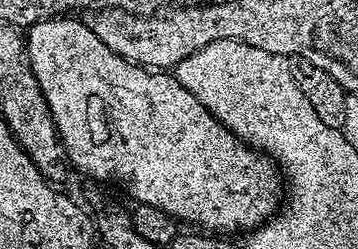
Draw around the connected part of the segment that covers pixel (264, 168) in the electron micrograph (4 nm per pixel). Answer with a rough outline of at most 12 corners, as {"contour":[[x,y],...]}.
{"contour":[[71,16],[25,34],[74,169],[207,232],[280,167]]}

